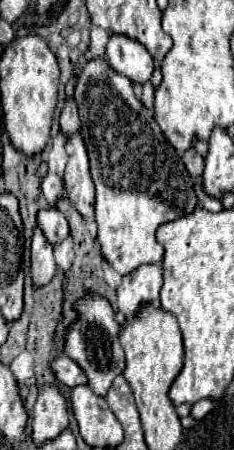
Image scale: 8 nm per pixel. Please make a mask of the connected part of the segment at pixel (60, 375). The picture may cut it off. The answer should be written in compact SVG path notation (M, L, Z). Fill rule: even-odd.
M58 355L56 359L52 359L50 367L54 371L54 377L60 383L64 383L66 387L76 387L76 385L84 385L86 383L84 371L66 355Z

